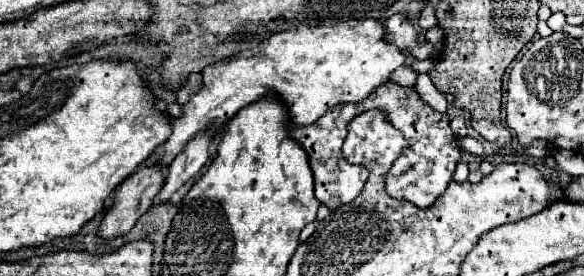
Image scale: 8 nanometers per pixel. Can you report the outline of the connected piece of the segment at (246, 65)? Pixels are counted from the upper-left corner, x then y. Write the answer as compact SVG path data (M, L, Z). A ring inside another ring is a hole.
M322 20L315 25L296 24L262 40L254 50L244 50L230 60L210 64L202 70L204 88L184 104L184 114L174 120L174 132L158 156L158 164L170 164L186 140L206 126L228 122L240 108L274 90L288 106L292 122L306 126L316 122L328 108L342 102L362 102L374 88L388 84L392 72L406 62L406 54L386 40L380 20Z

